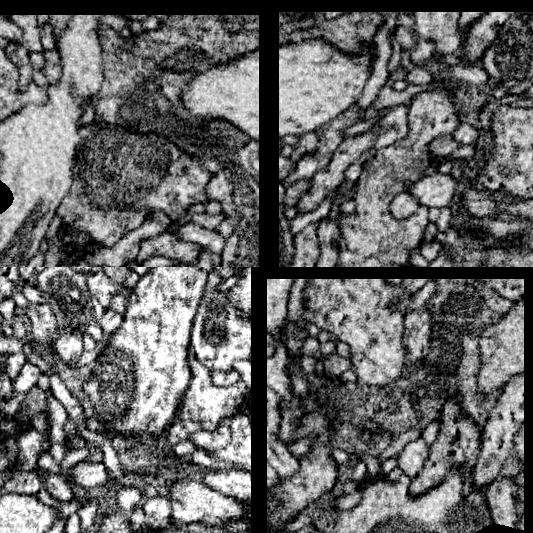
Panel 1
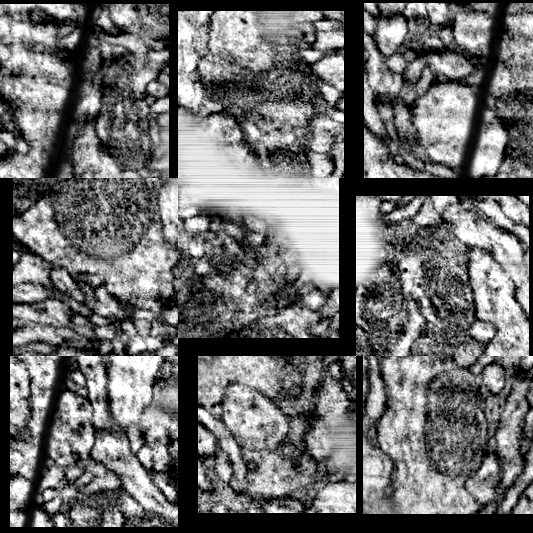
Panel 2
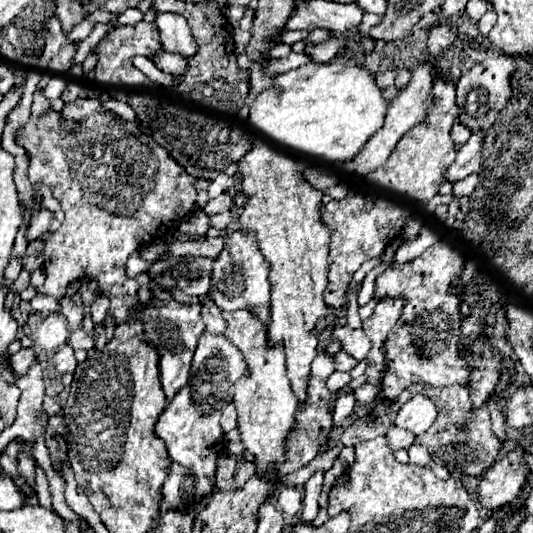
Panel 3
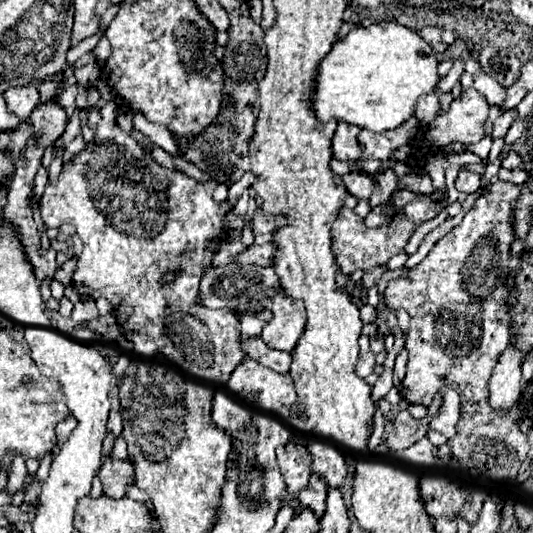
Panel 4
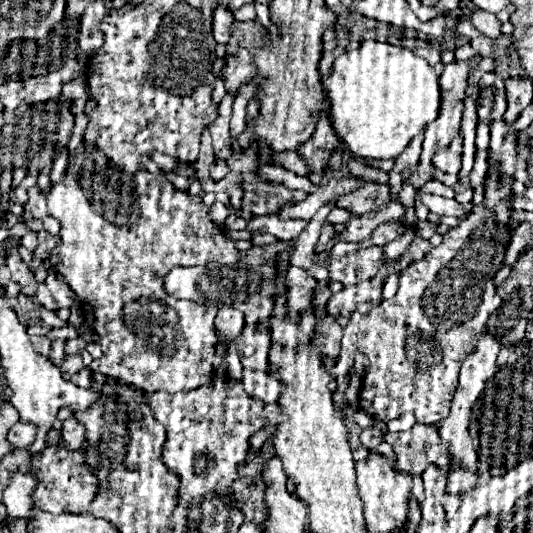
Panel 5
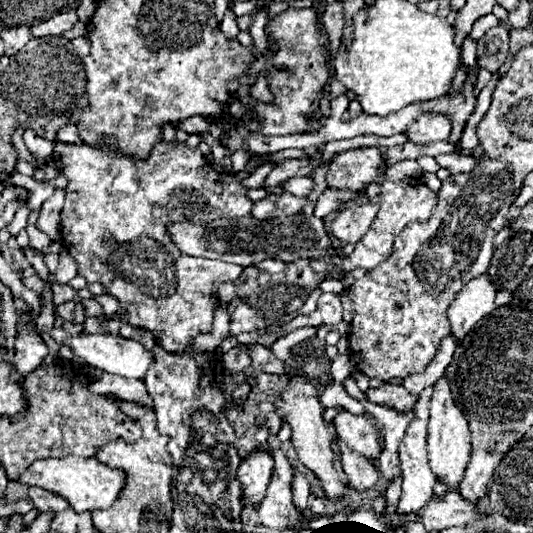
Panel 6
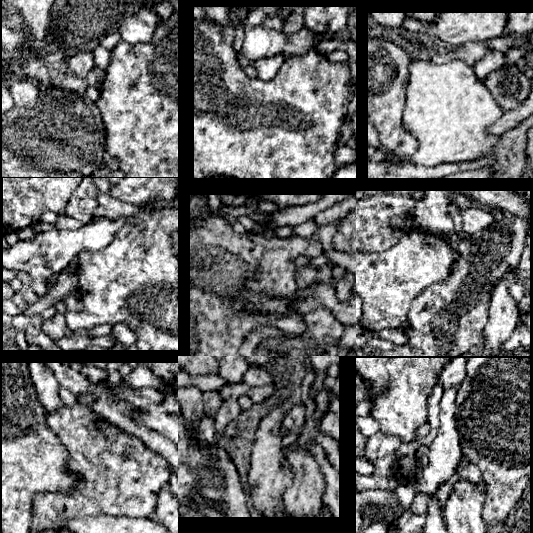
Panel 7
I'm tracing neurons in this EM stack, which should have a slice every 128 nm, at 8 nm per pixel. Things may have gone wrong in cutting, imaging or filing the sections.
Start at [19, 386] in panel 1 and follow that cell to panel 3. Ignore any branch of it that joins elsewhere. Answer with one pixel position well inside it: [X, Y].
[21, 362]

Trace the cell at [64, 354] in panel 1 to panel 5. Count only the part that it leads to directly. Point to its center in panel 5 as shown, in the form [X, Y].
[72, 364]

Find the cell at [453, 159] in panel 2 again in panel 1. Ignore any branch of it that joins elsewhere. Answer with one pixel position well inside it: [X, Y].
[290, 92]

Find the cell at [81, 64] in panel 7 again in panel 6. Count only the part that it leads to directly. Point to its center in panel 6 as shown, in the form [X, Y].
[66, 20]

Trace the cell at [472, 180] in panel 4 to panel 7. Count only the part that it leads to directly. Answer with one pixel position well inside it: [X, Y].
[475, 219]

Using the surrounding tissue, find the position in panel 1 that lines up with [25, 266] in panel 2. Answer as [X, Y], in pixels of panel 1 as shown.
[197, 225]

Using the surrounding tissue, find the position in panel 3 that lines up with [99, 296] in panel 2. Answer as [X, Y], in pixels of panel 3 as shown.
[112, 253]

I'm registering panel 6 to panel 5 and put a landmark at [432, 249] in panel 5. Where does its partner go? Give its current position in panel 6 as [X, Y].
[424, 206]

